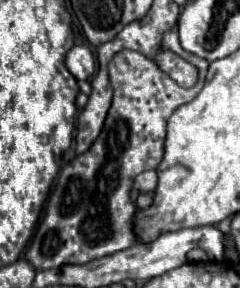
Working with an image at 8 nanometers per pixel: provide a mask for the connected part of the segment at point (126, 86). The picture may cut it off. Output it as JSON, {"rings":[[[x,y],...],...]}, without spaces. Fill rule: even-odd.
{"rings":[[[168,30],[162,36],[160,46],[194,64],[198,68],[198,82],[192,88],[182,88],[162,72],[154,60],[134,50],[122,50],[112,58],[108,64],[110,84],[114,88],[112,108],[108,110],[104,128],[92,148],[60,170],[44,218],[24,254],[36,270],[50,270],[64,264],[88,264],[94,258],[110,256],[136,244],[132,232],[132,216],[136,210],[130,198],[132,180],[136,174],[154,170],[160,164],[164,154],[166,122],[178,106],[190,102],[200,92],[208,68],[206,60],[180,48],[176,30]]]}

